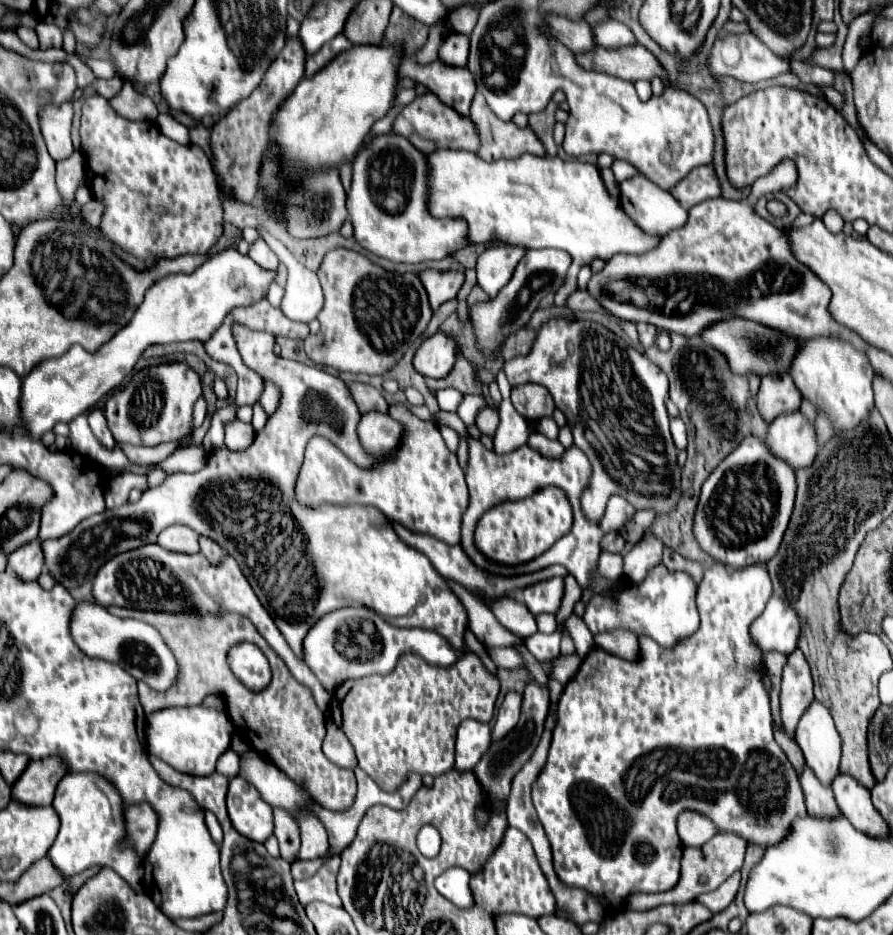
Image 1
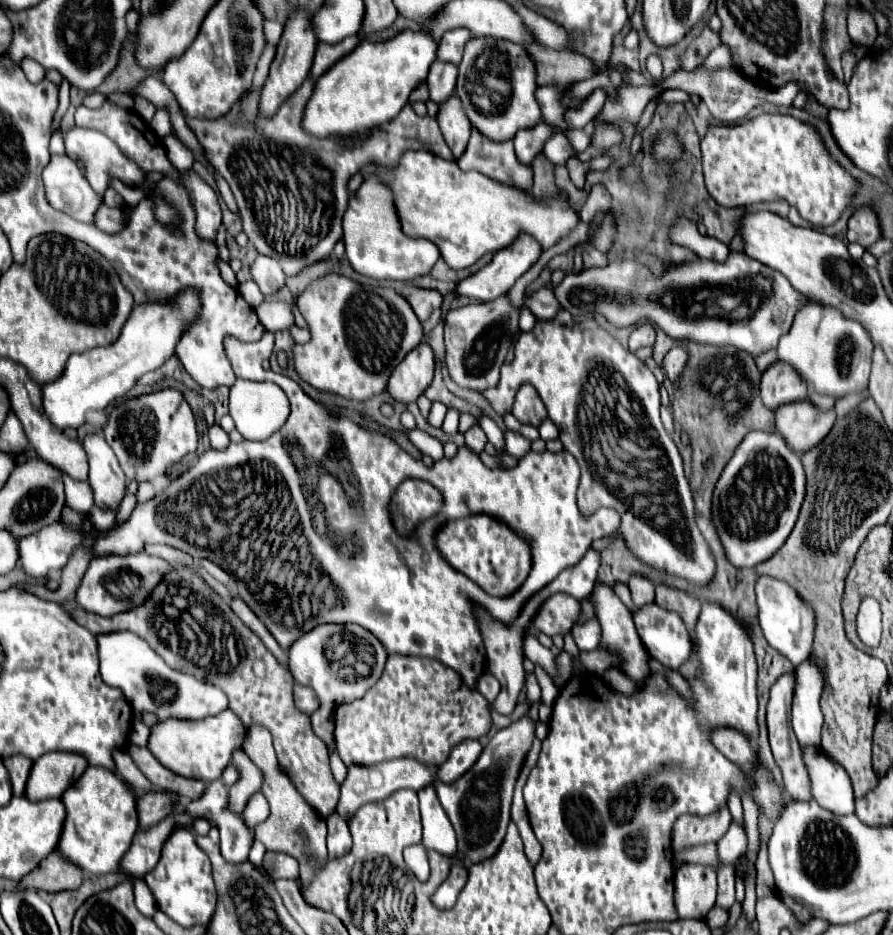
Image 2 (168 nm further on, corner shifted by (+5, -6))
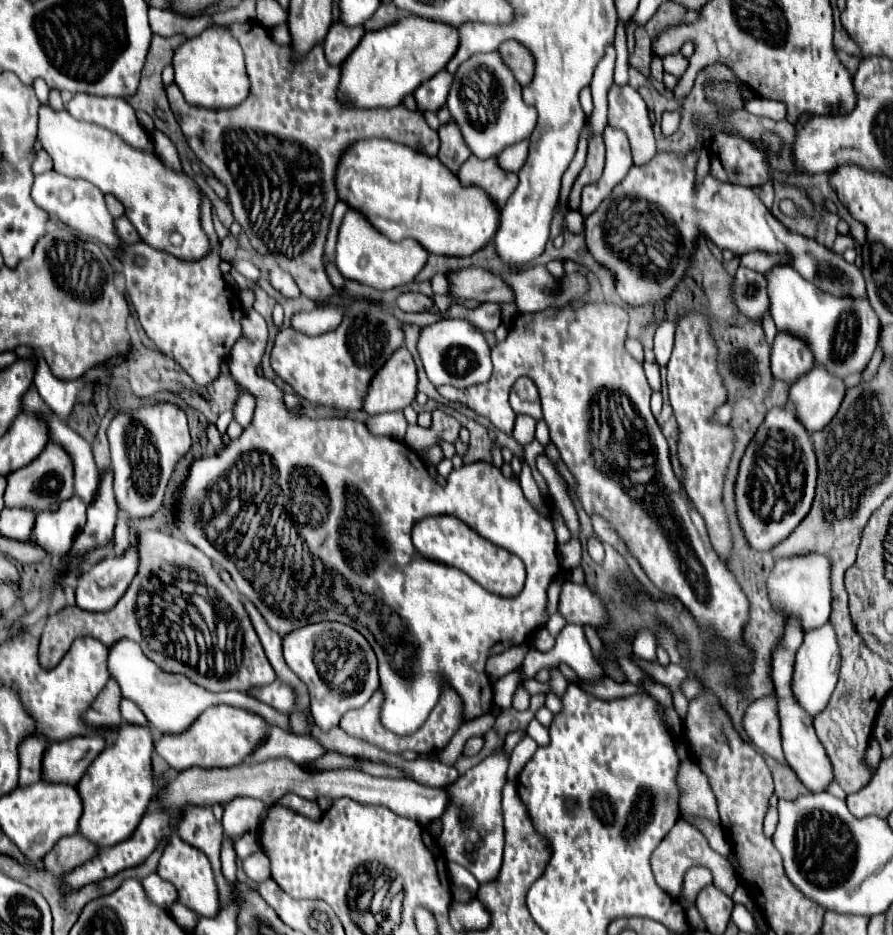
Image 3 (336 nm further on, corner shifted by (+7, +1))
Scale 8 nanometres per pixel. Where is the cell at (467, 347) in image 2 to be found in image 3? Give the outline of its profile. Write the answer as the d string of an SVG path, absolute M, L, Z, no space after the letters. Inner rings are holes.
M442 319L422 329L418 341L418 353L424 363L426 375L432 385L452 385L452 387L470 387L476 383L484 383L492 373L490 345L480 329L470 325L464 319Z

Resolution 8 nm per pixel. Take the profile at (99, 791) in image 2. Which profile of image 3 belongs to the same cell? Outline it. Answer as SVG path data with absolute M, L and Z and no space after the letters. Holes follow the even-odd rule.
M122 723L114 745L114 749L104 749L92 761L92 765L86 769L84 777L76 785L84 805L82 817L78 821L78 833L90 839L96 847L110 847L128 839L140 823L140 817L144 815L148 803L154 799L150 763L154 745L150 729L142 725Z

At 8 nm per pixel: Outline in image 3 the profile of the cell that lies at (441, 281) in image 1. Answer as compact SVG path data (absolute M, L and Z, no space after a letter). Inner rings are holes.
M408 291L408 293L398 295L396 305L402 311L408 311L408 313L420 313L420 311L430 311L430 307L434 305L434 301L432 301L432 297L426 297L424 293Z

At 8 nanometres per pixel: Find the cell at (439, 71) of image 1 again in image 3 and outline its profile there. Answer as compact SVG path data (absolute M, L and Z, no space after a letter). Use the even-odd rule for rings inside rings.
M448 121L448 123L440 125L438 133L440 133L438 157L448 169L458 173L460 165L470 157L468 147L464 145L464 139L460 137L460 127L454 121Z

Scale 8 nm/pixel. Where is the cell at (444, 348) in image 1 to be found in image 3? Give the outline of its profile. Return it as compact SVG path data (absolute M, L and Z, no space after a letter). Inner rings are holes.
M400 347L376 373L370 383L370 391L364 399L364 411L370 415L400 411L408 407L416 397L418 369L412 353L406 347Z

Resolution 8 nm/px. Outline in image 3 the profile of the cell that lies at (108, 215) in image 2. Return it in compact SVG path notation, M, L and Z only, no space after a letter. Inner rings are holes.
M124 215L116 217L114 225L116 225L116 233L120 233L120 241L124 241L124 243L136 243L140 239L138 233L136 233L136 229L134 229L134 225Z

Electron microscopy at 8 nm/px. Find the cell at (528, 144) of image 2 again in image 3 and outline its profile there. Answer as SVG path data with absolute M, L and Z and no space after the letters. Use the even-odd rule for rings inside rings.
M520 141L520 143L504 149L504 153L498 155L498 163L504 171L518 173L526 161L526 155L528 155L528 141Z

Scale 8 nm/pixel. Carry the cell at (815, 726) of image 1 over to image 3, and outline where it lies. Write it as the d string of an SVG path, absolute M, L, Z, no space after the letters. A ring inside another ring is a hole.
M830 623L812 629L804 635L804 641L796 653L794 661L794 675L792 675L792 693L796 697L796 703L810 715L816 717L828 707L828 701L832 697L832 691L836 689L838 681L838 669L840 669L840 651L836 643L836 635Z

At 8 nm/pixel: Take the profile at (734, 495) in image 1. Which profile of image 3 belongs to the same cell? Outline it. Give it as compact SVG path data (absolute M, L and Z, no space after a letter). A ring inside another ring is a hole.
M790 407L772 409L748 443L734 483L736 513L750 549L770 551L794 531L810 511L816 475L816 455L804 425Z

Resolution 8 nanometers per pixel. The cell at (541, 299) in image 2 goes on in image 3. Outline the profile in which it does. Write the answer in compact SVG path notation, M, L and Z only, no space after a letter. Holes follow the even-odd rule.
M466 267L450 273L450 295L456 299L476 299L478 303L514 303L512 289L500 281L498 275L480 267Z

